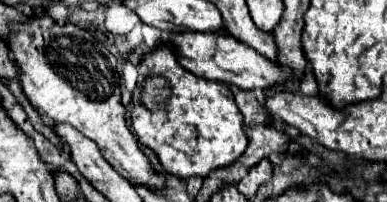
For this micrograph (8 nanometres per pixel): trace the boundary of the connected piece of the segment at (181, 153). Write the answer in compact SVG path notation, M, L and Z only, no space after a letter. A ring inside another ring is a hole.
M160 43L154 51L146 53L138 71L138 91L132 97L132 127L138 141L158 155L158 161L166 173L180 179L208 177L210 171L232 165L246 151L248 139L244 133L244 117L238 111L228 85L220 85L218 81L204 81L202 77L188 73L176 61L172 47L166 43ZM154 75L164 77L170 87L170 101L160 109L148 109L140 101L144 79Z

